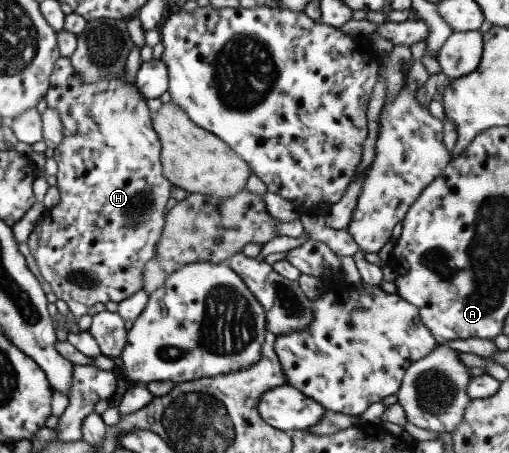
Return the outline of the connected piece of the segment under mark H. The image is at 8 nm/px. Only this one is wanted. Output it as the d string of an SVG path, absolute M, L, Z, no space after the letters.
M60 57L53 65L53 71L49 74L48 88L45 92L44 99L47 107L57 110L62 125L62 139L54 148L53 160L57 164L57 172L55 175L56 183L54 184L59 191L59 202L54 206L45 209L41 220L33 226L33 232L29 234L26 243L32 254L35 264L43 280L49 284L53 294L57 299L67 303L70 319L73 324L87 314L87 310L101 302L121 302L121 299L131 296L134 292L141 290L143 286L143 266L145 262L155 256L155 244L161 236L161 228L163 228L163 218L166 214L165 204L170 197L170 183L162 176L162 168L159 160L160 142L156 132L150 122L150 114L146 108L146 99L139 95L132 83L125 83L123 75L116 76L113 74L102 74L102 76L93 83L84 84L80 77L70 68L69 58Z

